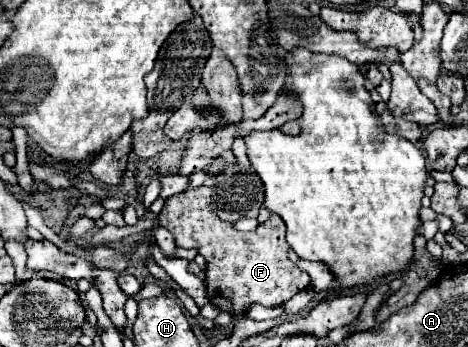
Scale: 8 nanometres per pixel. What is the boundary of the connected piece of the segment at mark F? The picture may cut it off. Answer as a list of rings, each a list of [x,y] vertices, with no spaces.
[[[200,185],[196,189],[172,195],[172,197],[166,199],[166,205],[164,205],[162,213],[158,215],[158,221],[160,221],[162,227],[166,227],[174,235],[178,247],[196,249],[200,255],[204,255],[204,259],[206,259],[206,293],[208,293],[208,299],[210,299],[212,305],[216,305],[216,307],[232,313],[232,317],[236,317],[236,315],[244,313],[252,303],[262,303],[262,305],[272,305],[272,307],[282,305],[282,301],[292,299],[296,293],[310,285],[311,278],[308,273],[298,269],[288,259],[288,249],[290,247],[284,239],[286,225],[278,215],[270,215],[270,219],[260,223],[254,231],[242,233],[232,223],[222,221],[216,215],[216,211],[206,211],[204,201],[214,201],[214,187]]]

